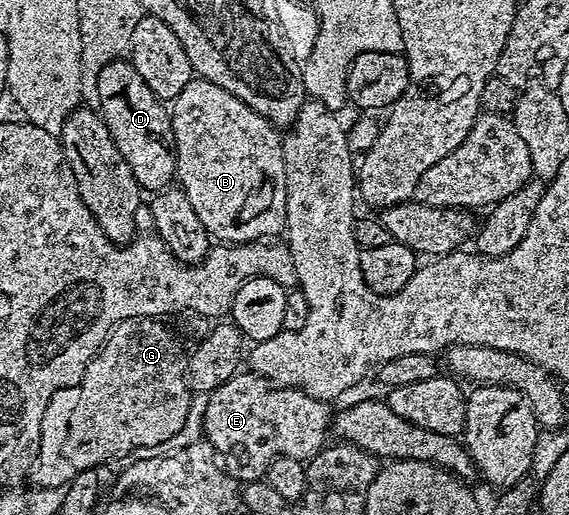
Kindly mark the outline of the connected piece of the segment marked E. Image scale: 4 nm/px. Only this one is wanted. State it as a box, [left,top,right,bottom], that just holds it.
[204,373,332,480]

